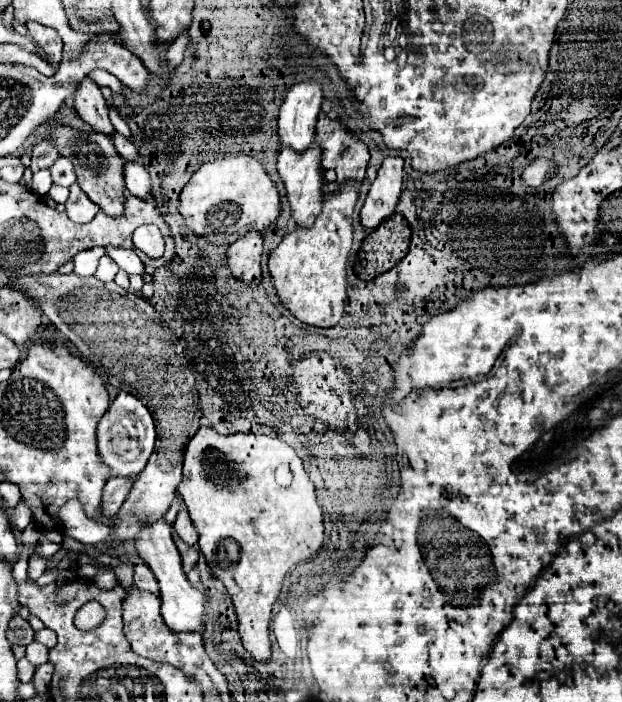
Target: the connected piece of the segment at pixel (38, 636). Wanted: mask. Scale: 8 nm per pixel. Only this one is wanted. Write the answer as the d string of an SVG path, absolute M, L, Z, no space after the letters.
M44 628L40 631L36 631L34 639L37 642L40 642L40 643L46 645L49 649L54 647L54 645L56 645L56 643L57 643L57 636L56 636L55 632L48 628Z

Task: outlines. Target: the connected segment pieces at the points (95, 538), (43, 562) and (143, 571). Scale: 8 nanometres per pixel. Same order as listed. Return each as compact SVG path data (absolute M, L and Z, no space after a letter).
M76 499L64 505L64 511L60 511L60 517L64 519L64 531L68 531L68 535L76 541L96 545L96 543L106 543L114 539L114 531L110 529L110 525L88 521L84 511L80 511L80 503L76 503Z
M36 545L36 547L32 549L30 559L28 559L28 575L30 575L32 579L38 579L46 569L48 569L48 559L38 557L38 545Z
M140 563L140 565L134 567L134 583L136 583L136 587L140 587L140 589L158 593L158 581L154 579L154 575L152 575L152 571L146 567L146 563Z

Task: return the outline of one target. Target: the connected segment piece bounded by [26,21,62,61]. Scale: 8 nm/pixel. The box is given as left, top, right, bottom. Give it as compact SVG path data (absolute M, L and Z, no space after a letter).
M26 21L26 27L28 27L28 35L42 47L42 51L48 55L50 61L62 59L62 39L54 29L34 21Z

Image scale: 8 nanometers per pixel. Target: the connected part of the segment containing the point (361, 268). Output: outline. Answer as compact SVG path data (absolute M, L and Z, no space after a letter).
M394 213L368 233L362 241L354 271L360 279L372 281L380 273L392 269L410 247L412 229L402 213Z

